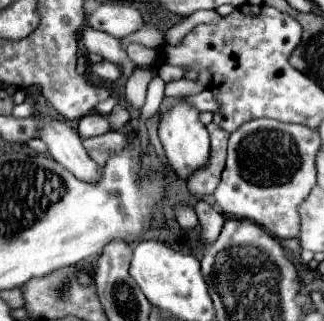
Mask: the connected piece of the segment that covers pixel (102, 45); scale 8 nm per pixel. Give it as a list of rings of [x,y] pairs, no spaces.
[[[83,26],[83,30],[79,32],[79,42],[83,44],[83,48],[87,52],[95,52],[95,54],[103,56],[105,60],[111,60],[115,64],[123,64],[125,76],[131,76],[135,64],[127,58],[127,52],[121,50],[121,42],[117,38],[109,36],[107,32],[93,30],[91,26]]]

